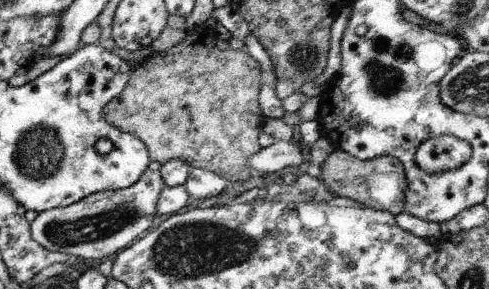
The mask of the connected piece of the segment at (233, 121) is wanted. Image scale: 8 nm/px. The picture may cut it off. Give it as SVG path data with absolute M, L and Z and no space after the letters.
M201 25L186 30L186 37L181 43L163 52L152 53L132 67L128 85L103 108L103 115L106 122L119 131L138 137L147 148L150 162L158 161L162 165L177 158L191 168L212 171L224 177L228 183L242 183L250 176L246 167L247 158L261 149L257 141L264 123L257 103L261 84L259 65L240 50L217 49L217 40L212 28Z

